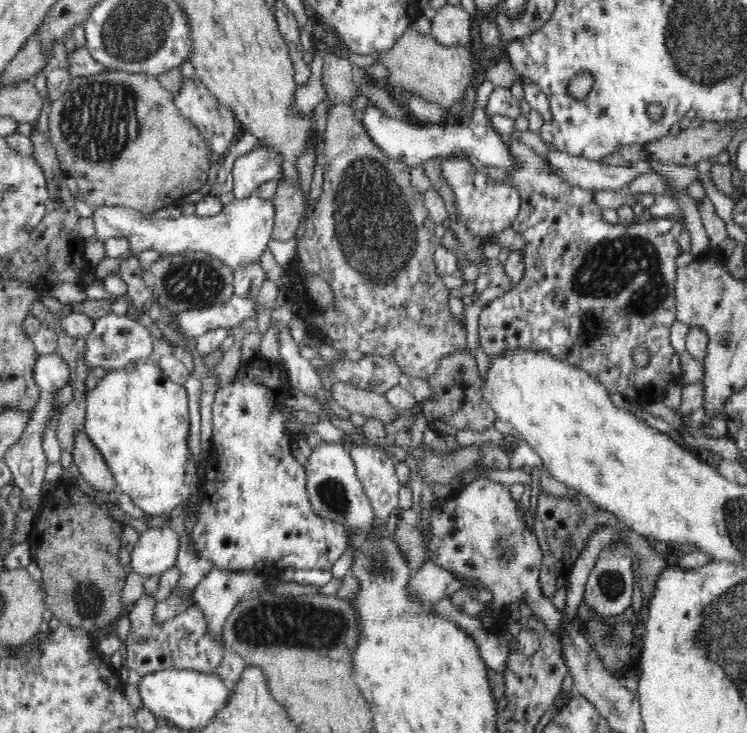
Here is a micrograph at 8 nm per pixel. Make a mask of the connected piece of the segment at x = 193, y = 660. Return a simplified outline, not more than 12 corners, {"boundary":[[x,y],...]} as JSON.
{"boundary":[[144,593],[127,609],[123,662],[216,674],[223,639],[196,604],[160,625]]}

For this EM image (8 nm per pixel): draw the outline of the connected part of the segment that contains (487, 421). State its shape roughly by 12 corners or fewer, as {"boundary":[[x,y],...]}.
{"boundary":[[468,348],[446,354],[422,402],[431,428],[494,426]]}

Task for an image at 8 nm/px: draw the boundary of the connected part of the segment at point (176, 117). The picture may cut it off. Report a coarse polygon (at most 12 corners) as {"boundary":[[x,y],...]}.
{"boundary":[[150,74],[72,77],[49,141],[90,208],[200,190],[210,153]]}

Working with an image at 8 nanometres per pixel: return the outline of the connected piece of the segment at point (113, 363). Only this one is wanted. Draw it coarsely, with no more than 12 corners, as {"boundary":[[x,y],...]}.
{"boundary":[[128,315],[95,320],[88,367],[123,370],[148,358],[152,332]]}

